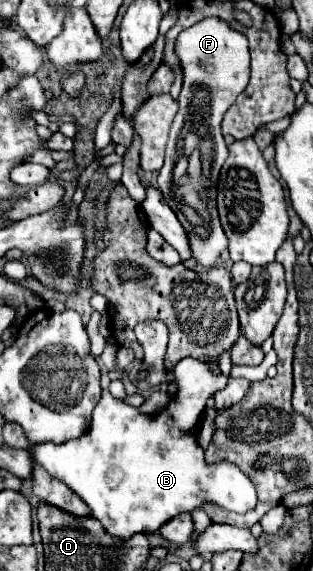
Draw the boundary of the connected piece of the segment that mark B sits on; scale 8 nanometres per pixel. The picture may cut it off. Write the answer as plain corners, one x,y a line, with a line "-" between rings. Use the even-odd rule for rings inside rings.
186,358
186,360
180,360
180,362
176,364
176,368
174,368
174,380
178,382
178,392
176,392
176,396
172,396
170,404
168,404
162,412
158,412
158,414
142,414
138,408
126,404
124,400
114,398
114,396
110,394
110,390
102,390
102,398
100,398
100,402
96,404
96,408
94,408
94,412
92,412
92,426
90,426
90,430
88,430
84,436
74,438
74,440
68,440
68,442
64,442
64,444
54,444
54,442
32,442
32,444
30,444
30,456
32,456
32,460
34,460
36,464
40,464
46,472
50,472
50,476
54,476
56,480
64,482
74,494
78,494
78,496
82,498
82,502
90,508
92,516
98,518
98,520
102,522
102,526
104,526
112,536
118,536
120,540
124,540
126,536
132,536
132,534
136,534
136,532
158,532
158,528
160,528
166,520
170,520
172,516
178,516
180,512
192,512
194,508
202,506
202,502
206,502
206,500
216,502
216,504
220,504
220,506
224,506
226,510
232,510
232,512
248,512
248,510
252,510
252,508
256,506
256,492
254,492
254,484
250,484
250,478
248,478
246,474
242,474
242,472
238,470
238,466
234,466
234,464
230,464
230,462
206,464
206,460
204,460
204,450
202,450
202,446
198,444
196,434
194,434
194,430
196,430
196,426
198,426
198,422
200,422
200,416
202,416
202,412
204,412
204,408
206,408
206,400
208,400
216,390
224,388
226,382
228,382
228,378
226,378
224,374
214,376
200,360

